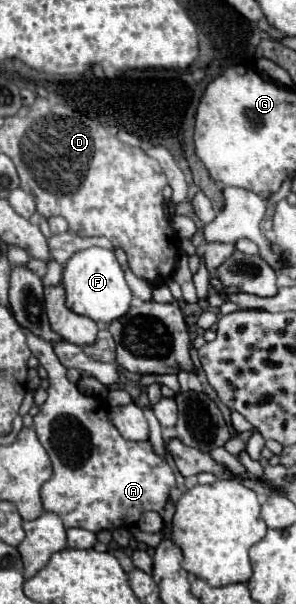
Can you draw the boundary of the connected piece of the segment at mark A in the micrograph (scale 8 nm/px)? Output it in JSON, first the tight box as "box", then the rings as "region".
{"box":[24,330,176,532],"region":[[[28,330],[24,332],[28,336],[28,348],[46,368],[48,380],[50,380],[48,400],[42,404],[40,412],[34,416],[34,432],[40,444],[46,448],[52,460],[52,468],[54,468],[52,478],[42,486],[44,510],[58,514],[66,528],[78,526],[90,532],[100,532],[100,530],[112,532],[116,528],[132,528],[136,526],[142,512],[148,512],[148,510],[160,512],[166,506],[172,490],[176,488],[176,478],[168,462],[160,454],[154,452],[148,440],[146,442],[124,440],[118,434],[118,430],[112,426],[112,422],[108,420],[106,404],[100,402],[98,398],[82,394],[78,386],[66,378],[66,366],[58,360],[52,344],[42,338],[36,338]]]}

